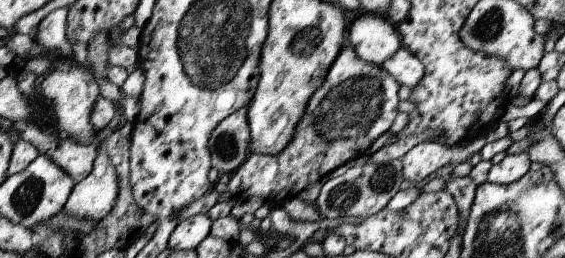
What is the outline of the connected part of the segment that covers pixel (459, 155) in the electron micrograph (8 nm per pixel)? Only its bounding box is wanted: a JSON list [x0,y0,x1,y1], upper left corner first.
[401,135,486,186]

